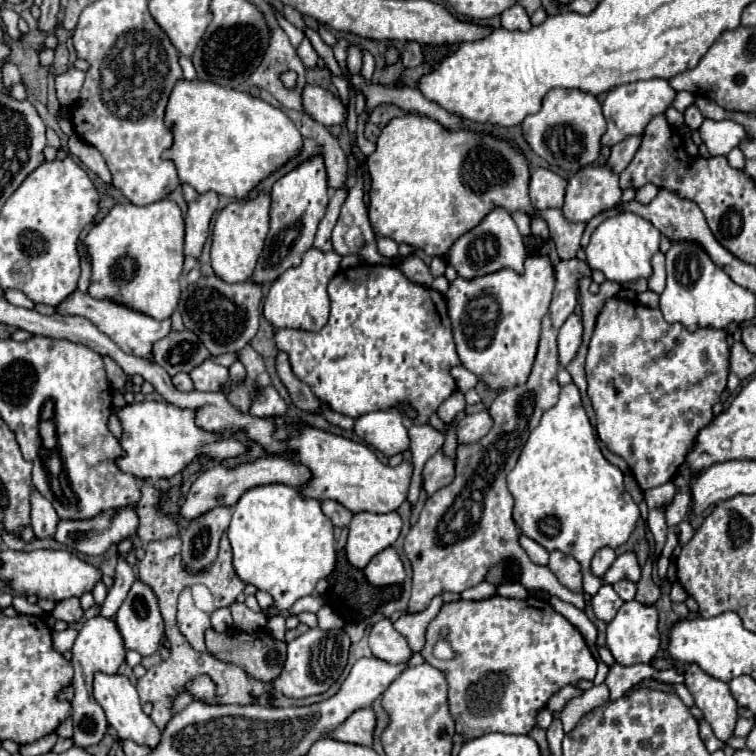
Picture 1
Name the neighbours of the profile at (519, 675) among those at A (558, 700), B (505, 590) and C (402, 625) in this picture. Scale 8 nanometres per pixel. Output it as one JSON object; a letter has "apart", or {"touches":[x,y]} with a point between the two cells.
{"A":{"touches":[557,691]},"B":{"touches":[512,598]},"C":{"touches":[428,625]}}

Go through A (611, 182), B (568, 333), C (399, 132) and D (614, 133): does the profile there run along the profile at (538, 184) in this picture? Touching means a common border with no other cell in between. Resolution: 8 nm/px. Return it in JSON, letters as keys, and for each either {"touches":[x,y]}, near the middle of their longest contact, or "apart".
{"A":{"touches":[564,193]},"B":"apart","C":{"touches":[530,199]},"D":"apart"}

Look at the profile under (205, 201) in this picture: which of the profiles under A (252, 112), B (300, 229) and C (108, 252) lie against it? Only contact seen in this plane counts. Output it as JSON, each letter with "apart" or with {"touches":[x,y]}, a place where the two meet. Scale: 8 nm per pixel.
{"A":{"touches":[210,191]},"B":"apart","C":{"touches":[184,235]}}

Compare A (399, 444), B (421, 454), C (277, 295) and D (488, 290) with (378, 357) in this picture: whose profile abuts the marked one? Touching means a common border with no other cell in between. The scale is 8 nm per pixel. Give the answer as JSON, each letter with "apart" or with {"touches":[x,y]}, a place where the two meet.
{"A":{"touches":[374,411]},"B":{"touches":[420,424]},"C":{"touches":[328,315]},"D":{"touches":[452,330]}}

